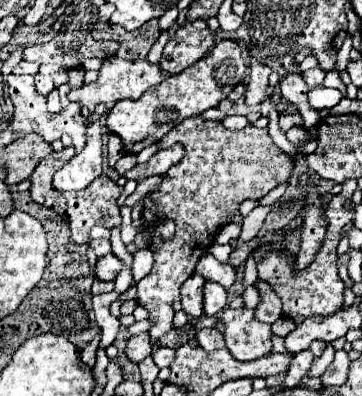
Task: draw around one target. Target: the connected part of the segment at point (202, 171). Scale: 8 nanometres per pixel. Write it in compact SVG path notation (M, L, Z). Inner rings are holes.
M201 115L193 117L193 119L185 119L183 123L179 123L173 131L169 131L161 141L159 141L159 149L167 149L169 147L169 139L173 143L181 143L185 147L185 155L183 159L173 165L173 171L169 171L165 175L165 179L147 193L147 197L143 199L143 231L147 231L147 235L153 235L153 243L149 243L149 249L153 251L155 263L153 269L147 277L143 277L137 283L137 303L141 307L145 307L153 319L153 329L149 331L153 345L153 351L159 349L157 339L161 335L165 335L167 331L173 329L173 303L179 301L179 289L181 285L193 275L197 259L201 259L201 255L207 253L207 249L213 245L215 235L219 233L221 227L225 227L227 223L233 221L235 211L239 209L239 205L245 199L261 199L265 197L273 187L277 187L279 183L287 181L291 177L291 157L285 155L269 137L267 129L257 129L255 125L245 127L243 131L229 131L225 129L219 121L207 121ZM235 161L235 171L223 171L229 163ZM161 221L173 221L175 223L175 233L171 239L163 239L159 233L159 225Z

